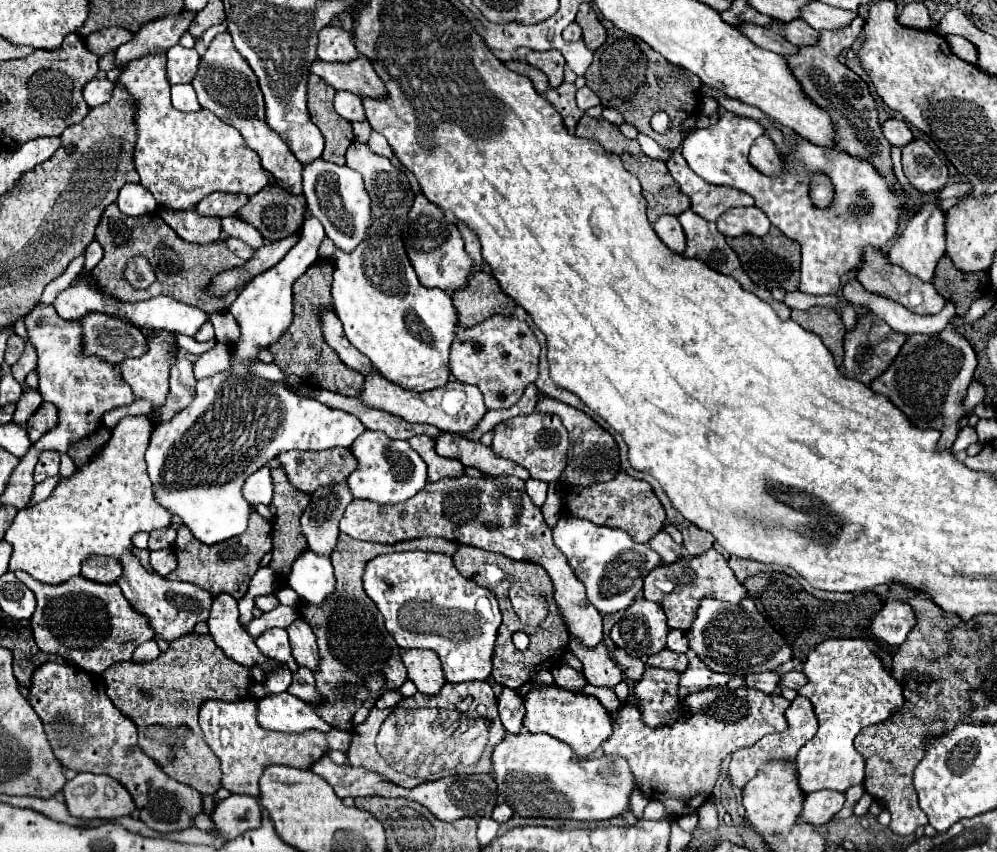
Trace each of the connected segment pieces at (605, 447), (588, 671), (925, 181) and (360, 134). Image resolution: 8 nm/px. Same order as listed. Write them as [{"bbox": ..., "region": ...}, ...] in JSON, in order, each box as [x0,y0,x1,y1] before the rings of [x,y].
[{"bbox":[536,396,620,488],"region":[[[540,396],[536,410],[560,416],[562,424],[568,428],[570,448],[568,448],[568,456],[566,456],[566,468],[560,476],[566,484],[586,488],[586,486],[592,486],[598,482],[608,482],[608,480],[616,478],[616,474],[620,472],[620,454],[618,454],[618,444],[614,442],[610,432],[606,432],[600,424],[596,424],[588,414],[584,414],[564,402],[558,402],[554,398]]]},{"bbox":[568,636,622,688],"region":[[[570,636],[568,650],[582,662],[584,676],[590,684],[614,688],[622,680],[622,672],[618,664],[610,658],[610,650],[604,642],[596,644],[596,648],[584,648],[574,636]]]},{"bbox":[902,140,948,192],"region":[[[912,140],[902,148],[902,168],[918,192],[938,192],[948,180],[946,164],[924,140]]]},{"bbox":[352,120,370,142],"region":[[[364,120],[364,122],[354,122],[352,124],[354,126],[354,136],[356,136],[356,140],[358,142],[368,142],[368,138],[370,138],[370,124],[368,124],[368,120]]]}]

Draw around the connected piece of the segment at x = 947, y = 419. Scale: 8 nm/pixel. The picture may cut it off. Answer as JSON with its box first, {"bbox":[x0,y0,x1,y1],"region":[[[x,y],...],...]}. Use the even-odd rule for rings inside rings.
{"bbox":[870,324,976,448],"region":[[[948,324],[942,332],[934,334],[934,336],[928,336],[928,334],[912,334],[904,346],[902,346],[902,352],[898,352],[896,360],[888,366],[888,370],[878,376],[870,388],[878,394],[884,394],[892,400],[892,404],[896,404],[908,418],[914,426],[918,428],[936,428],[942,432],[942,438],[940,438],[940,448],[950,448],[956,440],[956,434],[960,430],[958,422],[962,416],[968,416],[968,412],[964,410],[964,396],[966,396],[966,388],[968,384],[972,382],[972,376],[974,376],[974,370],[976,370],[976,354],[972,350],[972,346],[968,344],[968,340],[964,336],[960,336],[956,332],[956,328],[952,324]]]}

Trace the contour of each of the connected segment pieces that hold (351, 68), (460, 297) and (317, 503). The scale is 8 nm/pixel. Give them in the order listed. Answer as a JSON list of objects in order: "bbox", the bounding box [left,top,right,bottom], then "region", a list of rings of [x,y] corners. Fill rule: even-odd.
[{"bbox":[312,56,386,100],"region":[[[360,56],[354,62],[322,62],[316,60],[312,64],[312,72],[326,80],[336,90],[348,90],[360,98],[374,98],[384,100],[386,88],[380,76],[374,72],[370,60]]]},{"bbox":[452,272,516,328],"region":[[[474,272],[468,286],[456,290],[452,300],[458,308],[462,328],[472,328],[494,314],[512,316],[516,308],[516,302],[502,292],[498,280],[488,272]]]},{"bbox":[300,480,354,556],"region":[[[346,480],[340,484],[332,484],[328,488],[318,488],[310,504],[306,506],[300,522],[302,532],[308,540],[308,546],[324,556],[330,556],[336,540],[338,540],[338,522],[346,510],[346,506],[354,500]]]}]

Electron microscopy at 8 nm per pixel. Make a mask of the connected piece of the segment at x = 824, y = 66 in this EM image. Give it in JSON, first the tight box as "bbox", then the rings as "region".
{"bbox":[784,16,908,198],"region":[[[858,16],[844,30],[824,30],[820,34],[814,28],[810,28],[808,24],[804,24],[804,20],[792,20],[792,22],[784,24],[784,32],[786,32],[786,40],[790,40],[796,46],[804,46],[804,48],[800,48],[798,54],[788,56],[788,64],[790,64],[796,80],[802,84],[804,92],[832,116],[838,149],[848,152],[850,156],[872,162],[872,166],[880,174],[884,174],[890,190],[896,192],[898,196],[906,198],[908,192],[902,188],[902,184],[898,182],[898,178],[894,174],[892,144],[888,144],[888,140],[884,138],[884,134],[880,130],[878,112],[874,108],[874,98],[868,90],[868,84],[860,76],[856,76],[848,66],[840,66],[840,62],[838,62],[840,52],[858,40],[858,36],[862,32],[862,18]]]}

